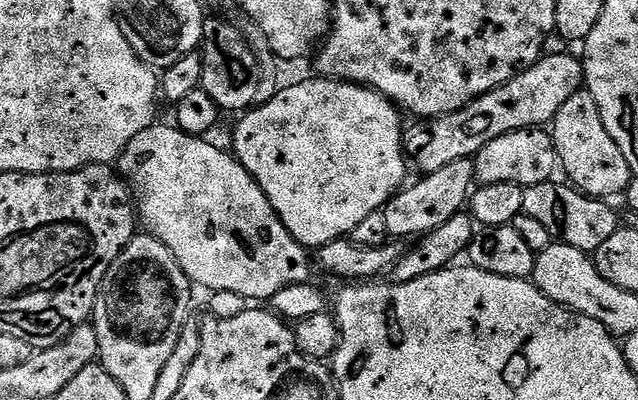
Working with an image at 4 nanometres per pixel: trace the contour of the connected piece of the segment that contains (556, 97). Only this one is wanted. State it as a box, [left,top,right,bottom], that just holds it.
[404,54,584,176]

